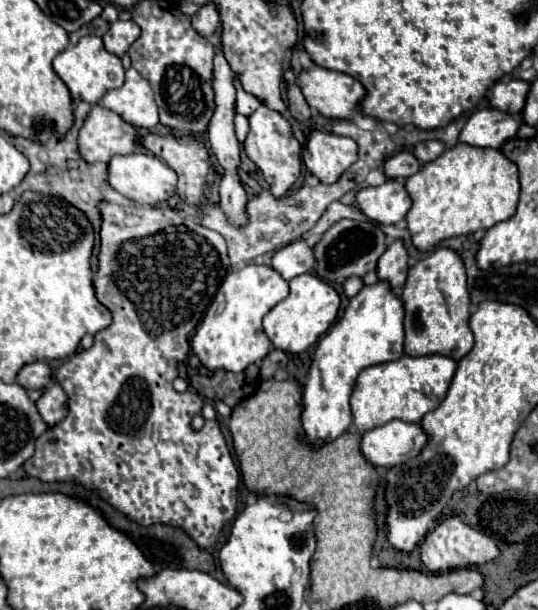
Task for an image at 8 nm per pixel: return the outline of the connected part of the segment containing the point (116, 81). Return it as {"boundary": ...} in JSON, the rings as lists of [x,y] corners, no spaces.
{"boundary":[[[87,35],[79,39],[77,45],[67,47],[61,51],[55,61],[53,69],[57,75],[63,79],[63,83],[69,87],[73,101],[87,101],[87,103],[99,103],[105,91],[109,89],[119,89],[125,83],[125,69],[121,65],[121,59],[113,53],[109,53],[103,47],[103,39],[97,35]]]}

